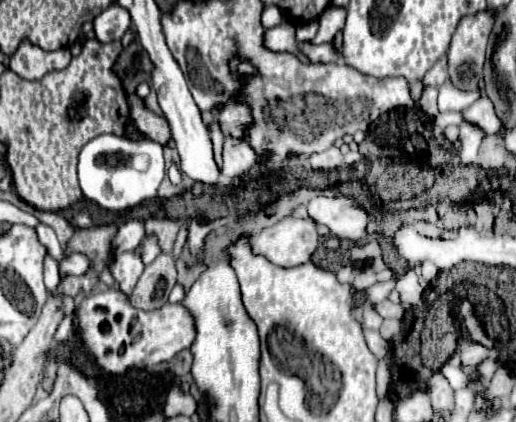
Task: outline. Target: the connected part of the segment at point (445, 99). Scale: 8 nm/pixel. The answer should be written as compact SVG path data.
M444 84L438 94L438 108L440 108L440 112L450 112L450 110L458 112L458 110L468 108L476 100L478 100L478 90L462 92L462 90L454 88L452 84Z

